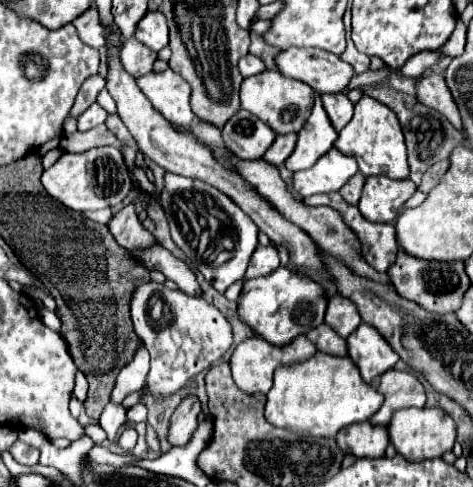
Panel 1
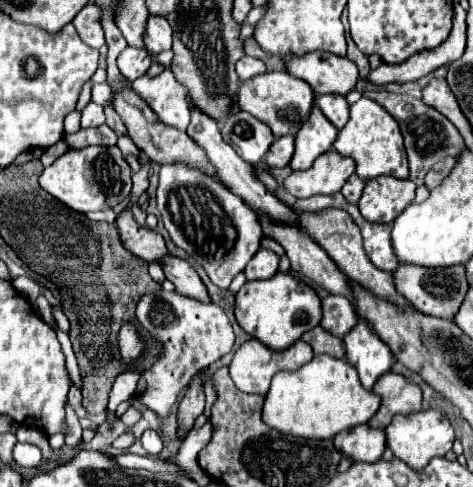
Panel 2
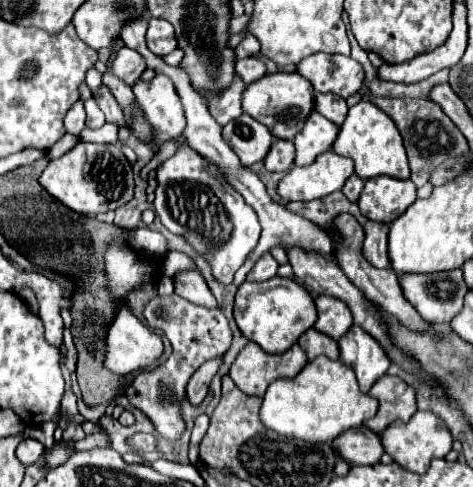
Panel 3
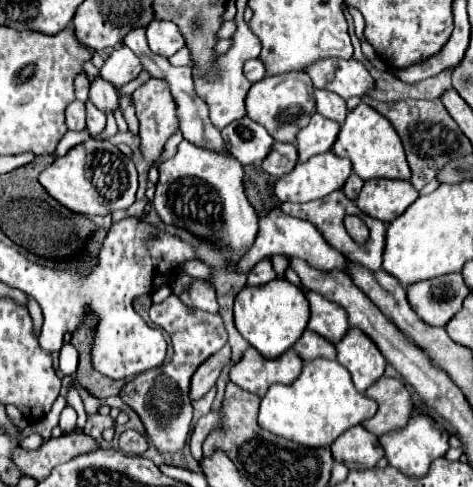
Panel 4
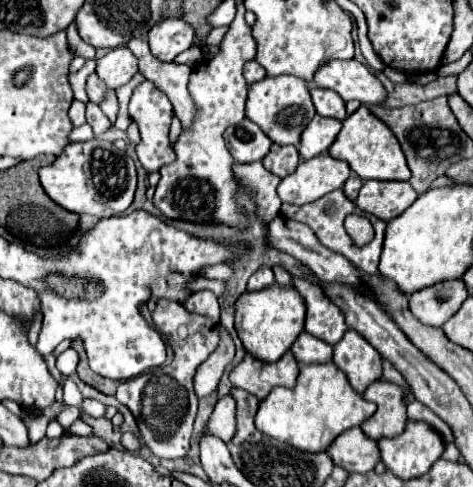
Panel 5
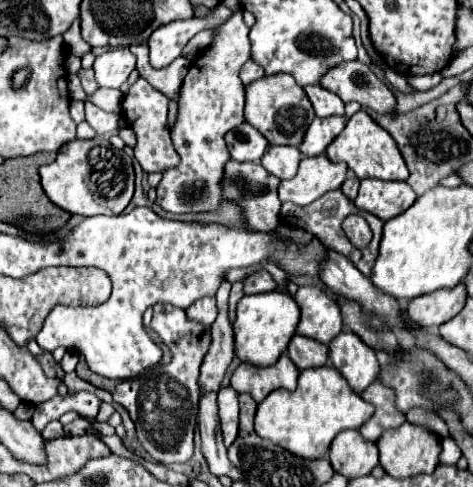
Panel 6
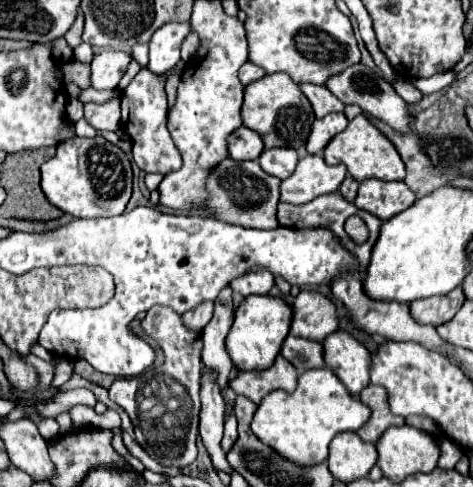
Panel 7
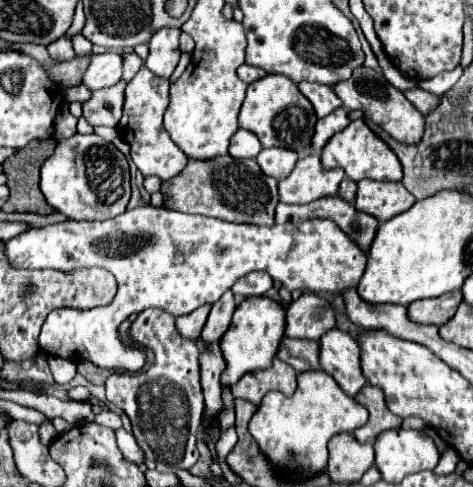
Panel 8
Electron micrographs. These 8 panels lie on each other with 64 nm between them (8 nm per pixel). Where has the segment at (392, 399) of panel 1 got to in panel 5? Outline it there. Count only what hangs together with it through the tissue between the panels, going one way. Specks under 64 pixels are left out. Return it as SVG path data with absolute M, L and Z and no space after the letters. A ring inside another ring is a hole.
M388 380L372 382L364 398L376 402L378 410L370 420L364 420L362 430L372 440L380 440L384 436L398 436L406 428L406 404L404 404L404 390Z

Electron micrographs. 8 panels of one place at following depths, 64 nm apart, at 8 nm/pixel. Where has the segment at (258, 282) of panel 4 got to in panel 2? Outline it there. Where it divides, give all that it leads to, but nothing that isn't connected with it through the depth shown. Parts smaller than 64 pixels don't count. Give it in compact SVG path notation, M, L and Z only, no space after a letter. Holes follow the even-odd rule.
M260 248L244 268L246 280L264 280L278 272L278 256L272 250Z

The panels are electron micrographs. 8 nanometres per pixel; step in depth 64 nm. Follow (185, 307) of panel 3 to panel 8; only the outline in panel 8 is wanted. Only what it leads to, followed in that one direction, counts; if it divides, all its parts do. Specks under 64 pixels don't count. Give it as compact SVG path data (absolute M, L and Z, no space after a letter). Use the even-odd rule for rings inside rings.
M150 308L138 314L138 318L132 324L132 340L140 340L140 346L148 346L154 352L154 364L140 372L116 372L106 380L106 398L114 406L122 408L134 430L134 438L146 458L156 462L156 468L190 468L198 460L198 448L196 448L196 436L202 424L202 412L204 412L204 400L202 400L202 388L200 388L200 346L196 340L188 340L178 334L176 318L160 308Z

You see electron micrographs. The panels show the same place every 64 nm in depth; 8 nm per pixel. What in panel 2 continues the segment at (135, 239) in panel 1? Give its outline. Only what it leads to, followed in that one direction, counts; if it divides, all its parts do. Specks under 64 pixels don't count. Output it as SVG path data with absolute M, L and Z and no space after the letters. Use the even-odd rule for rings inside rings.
M152 162L141 166L141 169L132 175L132 191L130 194L130 204L133 204L149 187L148 173L152 169ZM126 208L118 218L116 218L116 228L120 232L120 242L136 256L140 256L146 262L156 262L158 258L162 258L162 252L168 252L164 246L164 238L150 230L150 228L142 228L132 212Z

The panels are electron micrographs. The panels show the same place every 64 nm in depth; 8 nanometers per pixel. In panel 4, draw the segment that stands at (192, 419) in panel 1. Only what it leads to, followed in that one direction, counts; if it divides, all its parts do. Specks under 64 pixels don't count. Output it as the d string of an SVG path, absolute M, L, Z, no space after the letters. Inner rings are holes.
M224 346L220 352L210 356L204 364L198 366L198 370L192 376L190 382L190 398L198 400L202 398L214 384L220 374L220 370L230 362L230 346Z

